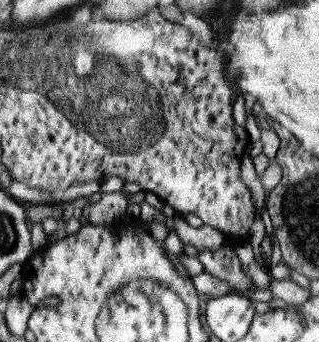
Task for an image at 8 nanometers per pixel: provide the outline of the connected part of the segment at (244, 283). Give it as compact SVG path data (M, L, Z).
M223 246L217 250L199 250L197 258L206 272L226 280L240 295L247 295L252 288L256 288L244 274L234 249Z

